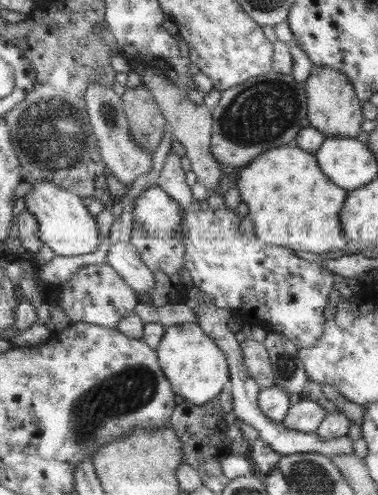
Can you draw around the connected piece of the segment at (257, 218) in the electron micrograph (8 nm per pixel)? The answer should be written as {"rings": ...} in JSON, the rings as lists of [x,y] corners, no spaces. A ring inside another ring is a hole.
{"rings":[[[282,145],[263,151],[254,161],[240,169],[236,179],[240,201],[248,208],[247,216],[254,223],[256,239],[264,243],[306,253],[326,254],[338,251],[348,239],[343,235],[338,210],[346,197],[346,190],[334,185],[319,169],[313,154],[295,145]]]}

